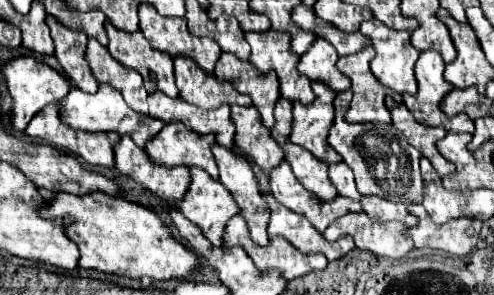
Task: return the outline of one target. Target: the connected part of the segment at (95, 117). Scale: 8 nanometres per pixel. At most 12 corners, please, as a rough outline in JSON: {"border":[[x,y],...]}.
{"border":[[102,83],[94,95],[72,89],[62,119],[82,131],[116,131],[146,147],[164,127],[132,111]]}

